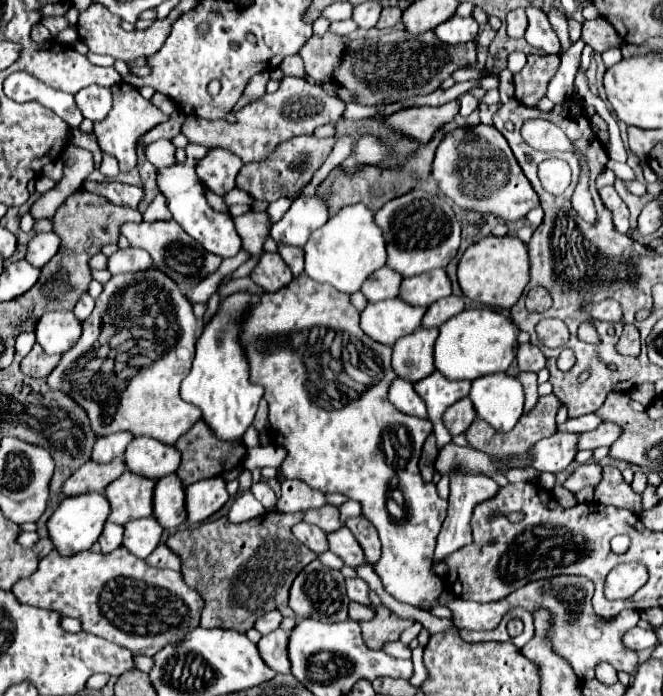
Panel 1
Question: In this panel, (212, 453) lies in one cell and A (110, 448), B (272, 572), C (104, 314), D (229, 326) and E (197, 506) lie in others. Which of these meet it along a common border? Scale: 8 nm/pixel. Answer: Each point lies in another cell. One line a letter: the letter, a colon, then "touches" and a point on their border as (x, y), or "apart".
A: apart
B: apart
C: touches (185, 431)
D: touches (215, 435)
E: touches (202, 479)

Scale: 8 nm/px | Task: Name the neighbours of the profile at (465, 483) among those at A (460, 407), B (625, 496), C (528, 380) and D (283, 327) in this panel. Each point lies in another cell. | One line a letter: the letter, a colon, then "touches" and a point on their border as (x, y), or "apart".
A: apart
B: apart
C: apart
D: touches (439, 531)

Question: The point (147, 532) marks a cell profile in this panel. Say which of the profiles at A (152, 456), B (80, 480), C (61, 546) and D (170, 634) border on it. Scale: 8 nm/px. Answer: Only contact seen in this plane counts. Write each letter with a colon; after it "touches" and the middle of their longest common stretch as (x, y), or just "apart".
A: apart
B: apart
C: apart
D: touches (132, 553)

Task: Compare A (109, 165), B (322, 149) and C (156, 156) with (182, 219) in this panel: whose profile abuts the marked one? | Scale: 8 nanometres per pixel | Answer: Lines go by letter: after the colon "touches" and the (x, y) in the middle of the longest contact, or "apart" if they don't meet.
A: apart
B: apart
C: touches (167, 167)

